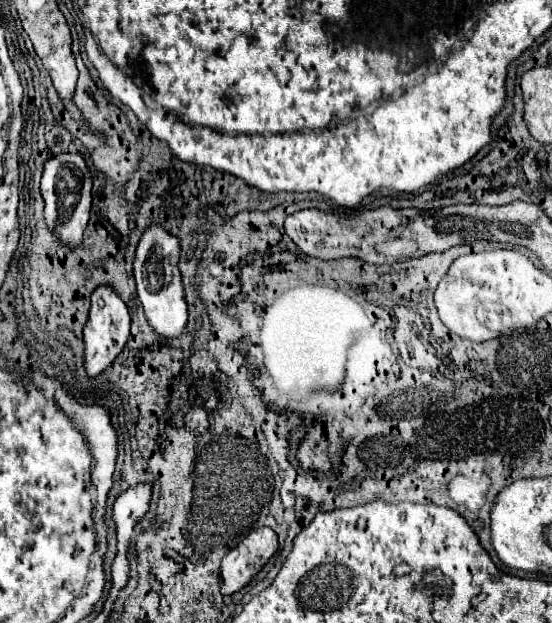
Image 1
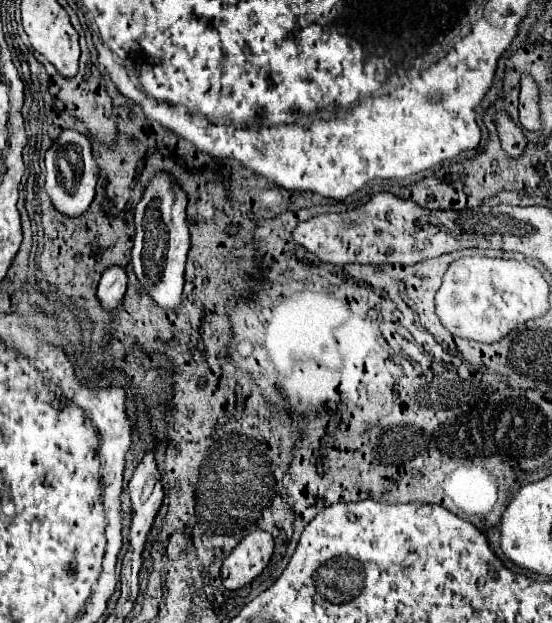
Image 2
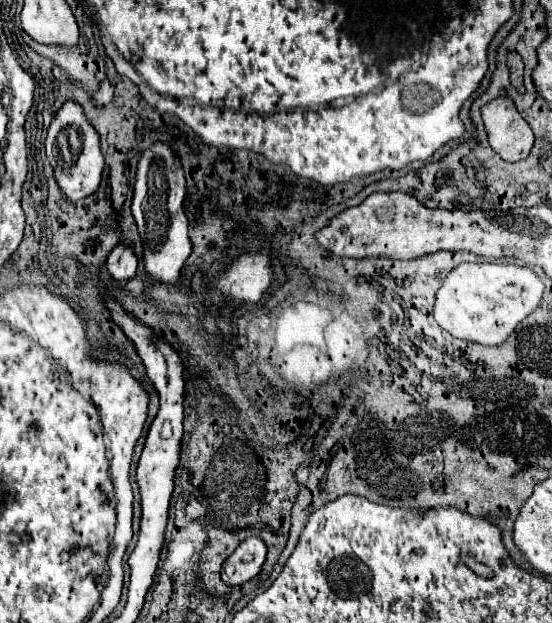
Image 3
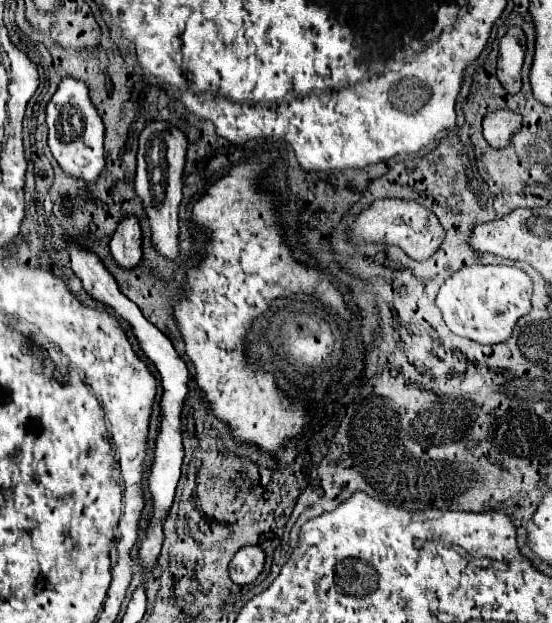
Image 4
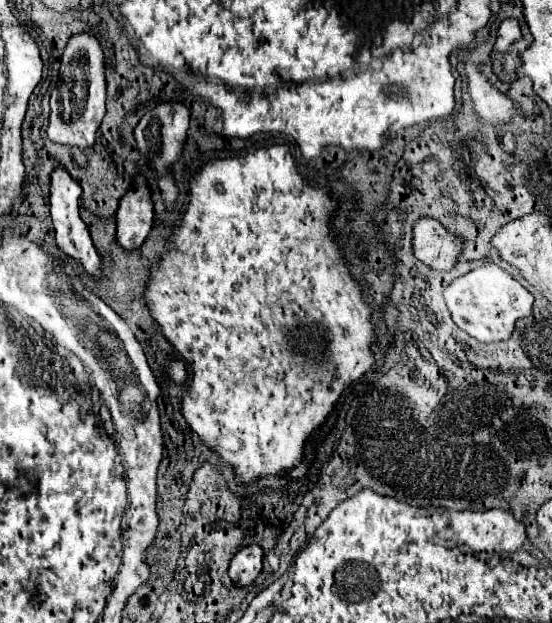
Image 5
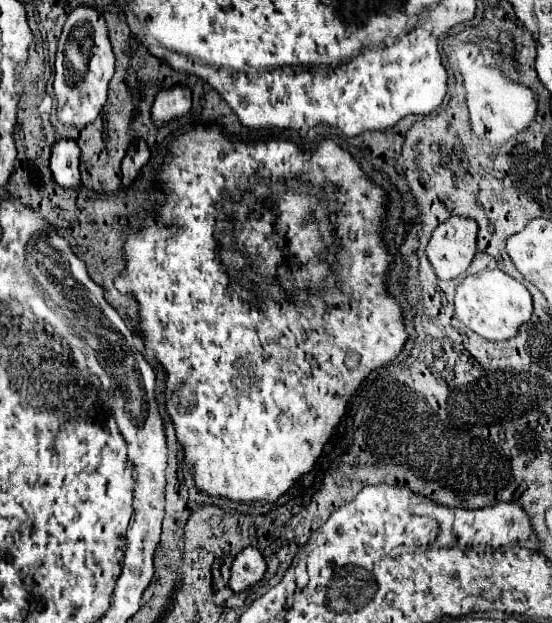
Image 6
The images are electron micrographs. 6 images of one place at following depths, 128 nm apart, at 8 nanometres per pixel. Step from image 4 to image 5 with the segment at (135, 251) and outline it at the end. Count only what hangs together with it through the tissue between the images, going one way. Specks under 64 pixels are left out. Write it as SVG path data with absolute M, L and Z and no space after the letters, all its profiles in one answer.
M136 178L134 188L120 200L116 212L116 242L124 250L136 250L152 230L152 200L146 178Z

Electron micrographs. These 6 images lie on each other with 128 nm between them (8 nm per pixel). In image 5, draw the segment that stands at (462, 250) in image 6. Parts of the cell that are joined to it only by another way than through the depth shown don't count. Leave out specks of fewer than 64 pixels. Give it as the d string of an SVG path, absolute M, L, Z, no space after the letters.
M420 216L412 226L414 256L436 270L450 270L460 254L458 240L434 218Z

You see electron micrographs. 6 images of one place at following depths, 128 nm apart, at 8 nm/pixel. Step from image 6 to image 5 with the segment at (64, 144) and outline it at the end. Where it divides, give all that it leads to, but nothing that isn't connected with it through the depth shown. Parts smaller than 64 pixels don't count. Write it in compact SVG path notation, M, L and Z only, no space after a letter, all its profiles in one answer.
M56 168L52 172L50 212L52 212L52 222L54 222L54 230L56 230L56 244L60 246L60 250L64 254L68 254L72 260L76 260L94 282L100 282L104 278L102 260L100 260L100 256L98 256L98 252L96 252L96 248L94 248L94 244L90 240L88 226L80 218L80 204L78 204L80 194L82 194L80 184L64 168Z

